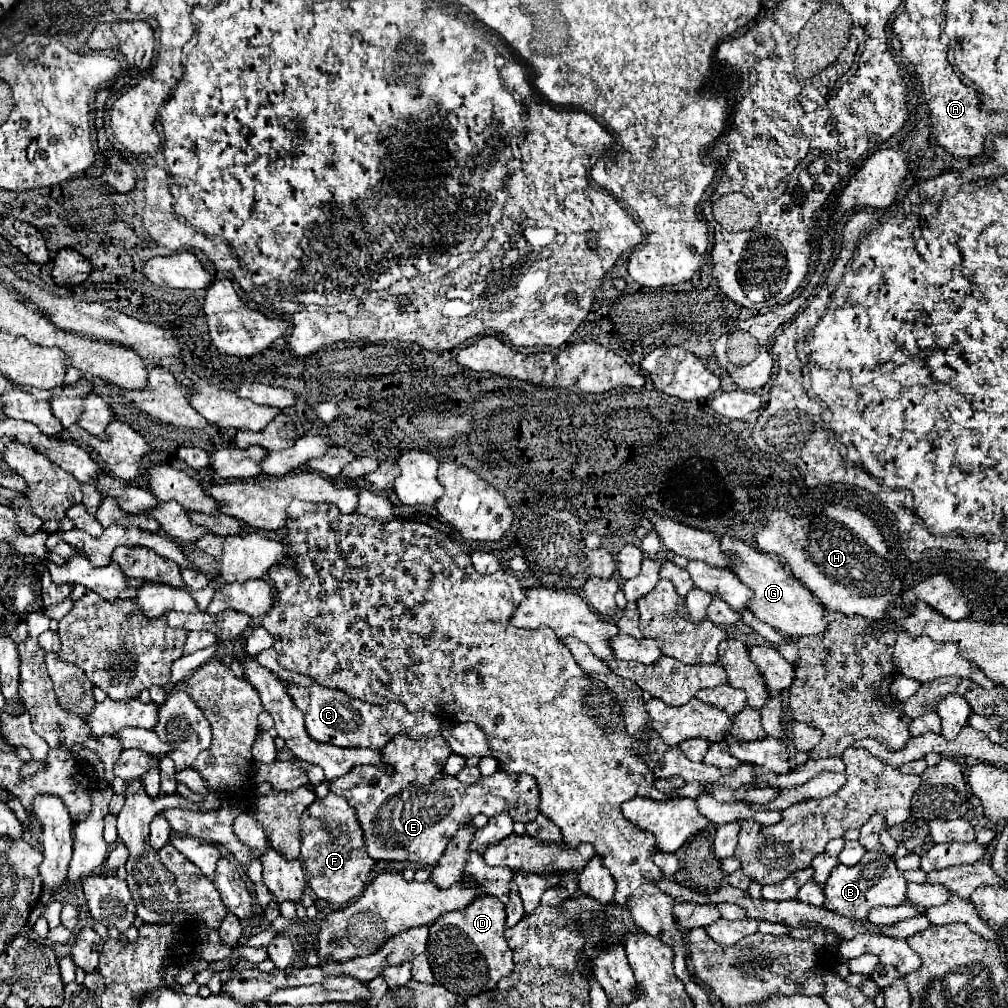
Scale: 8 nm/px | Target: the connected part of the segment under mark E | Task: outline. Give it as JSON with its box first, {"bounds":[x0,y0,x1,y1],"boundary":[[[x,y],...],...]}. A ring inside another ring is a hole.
{"bounds":[330,734,540,866],"boundary":[[[398,734],[380,750],[380,756],[386,766],[392,768],[390,774],[382,766],[356,766],[350,774],[330,782],[330,792],[344,796],[356,810],[364,832],[366,852],[374,860],[434,866],[450,838],[478,814],[492,818],[498,812],[508,810],[514,822],[524,824],[538,816],[540,796],[532,776],[508,776],[498,770],[494,776],[480,778],[476,784],[466,786],[444,772],[450,748],[444,744],[442,736],[422,736],[412,740],[406,734]],[[398,768],[402,774],[398,774]]]}

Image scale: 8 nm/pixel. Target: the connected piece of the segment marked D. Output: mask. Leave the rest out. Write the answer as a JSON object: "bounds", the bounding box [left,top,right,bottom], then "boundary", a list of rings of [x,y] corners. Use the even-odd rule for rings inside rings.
{"bounds":[428,894,514,1000],"boundary":[[[480,894],[464,910],[440,916],[430,928],[428,958],[436,974],[436,980],[444,988],[450,988],[450,992],[454,992],[460,1000],[494,990],[498,980],[510,976],[514,970],[512,950],[508,948],[504,938],[504,904],[494,896]],[[468,944],[476,952],[474,950],[468,952],[466,950]],[[478,954],[480,954],[480,970],[476,968]]]}

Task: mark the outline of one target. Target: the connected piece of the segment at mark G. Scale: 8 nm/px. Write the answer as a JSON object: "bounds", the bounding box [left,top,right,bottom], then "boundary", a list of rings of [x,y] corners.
{"bounds":[718,534,826,636],"boundary":[[[724,534],[718,538],[720,540],[720,548],[722,552],[728,552],[736,558],[736,562],[732,564],[732,572],[752,590],[752,598],[748,600],[748,608],[754,612],[754,616],[766,624],[770,624],[774,630],[782,632],[782,634],[790,634],[790,636],[820,636],[826,630],[826,620],[824,620],[824,608],[822,604],[818,604],[818,600],[814,600],[814,594],[798,584],[798,580],[794,580],[794,576],[790,572],[786,572],[782,568],[782,564],[766,554],[766,552],[758,552],[752,550],[750,546],[746,546],[744,542]]]}

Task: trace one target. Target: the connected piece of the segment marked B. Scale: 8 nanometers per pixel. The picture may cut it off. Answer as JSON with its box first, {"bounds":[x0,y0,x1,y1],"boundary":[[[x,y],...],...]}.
{"bounds":[824,858,906,920],"boundary":[[[862,858],[856,866],[838,866],[830,880],[824,884],[824,908],[850,916],[852,920],[866,920],[868,912],[876,906],[898,906],[906,900],[906,880],[896,870],[894,860],[886,858]]]}

